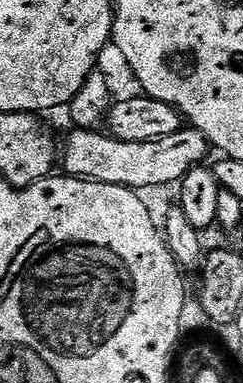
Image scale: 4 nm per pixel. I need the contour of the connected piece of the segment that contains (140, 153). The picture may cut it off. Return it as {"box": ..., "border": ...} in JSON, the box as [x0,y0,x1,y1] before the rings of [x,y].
{"box":[61,127,208,191],"border":[[[190,127],[165,135],[165,139],[145,143],[125,143],[103,131],[72,128],[70,132],[67,146],[61,149],[61,169],[66,176],[82,177],[85,181],[100,181],[136,191],[155,189],[158,185],[174,186],[192,167],[208,160],[206,135]]]}

